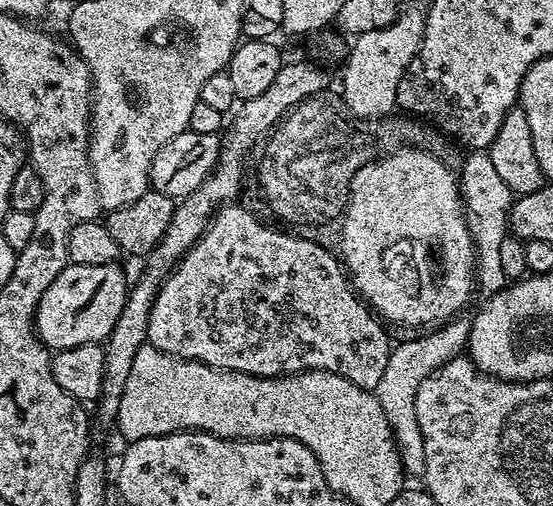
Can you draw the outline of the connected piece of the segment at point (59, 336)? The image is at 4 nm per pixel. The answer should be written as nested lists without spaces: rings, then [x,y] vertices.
[[[118,263],[67,264],[66,269],[52,279],[52,287],[44,291],[34,313],[34,332],[47,349],[57,351],[105,342],[112,327],[116,327],[116,319],[120,319],[120,311],[124,311],[128,292],[126,273],[120,266]]]

